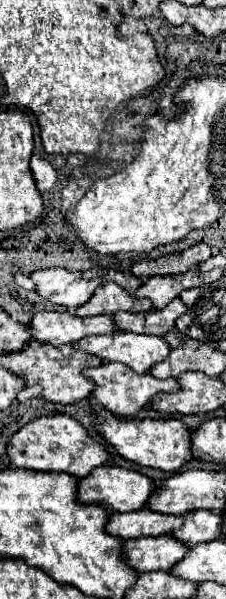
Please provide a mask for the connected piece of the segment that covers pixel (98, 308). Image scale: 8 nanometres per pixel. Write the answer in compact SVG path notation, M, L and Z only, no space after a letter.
M103 283L97 287L93 297L85 305L77 307L75 315L77 317L91 317L91 315L103 315L103 313L113 315L117 311L143 313L149 309L151 309L149 299L137 299L115 283Z

